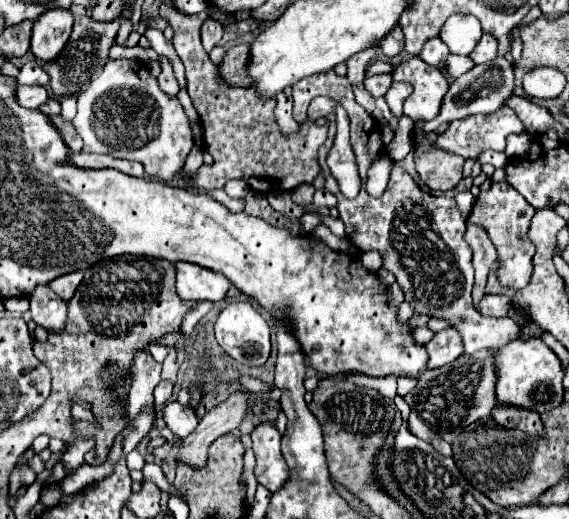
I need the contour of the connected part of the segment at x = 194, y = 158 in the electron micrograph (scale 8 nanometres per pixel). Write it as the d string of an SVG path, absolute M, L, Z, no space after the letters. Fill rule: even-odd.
M194 146L194 150L188 154L188 158L186 158L186 164L184 164L184 168L182 168L182 172L186 174L186 176L194 176L196 172L198 172L198 169L203 165L203 154L204 149L202 148L196 148Z

